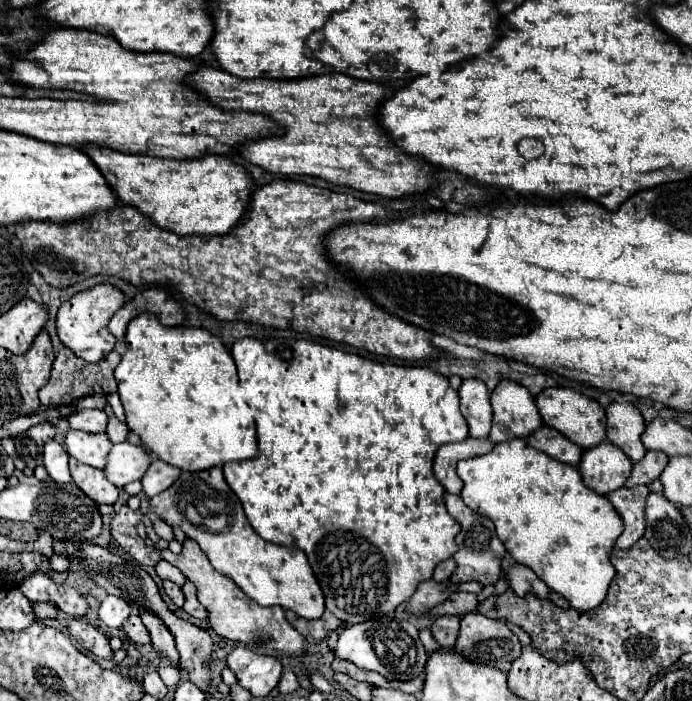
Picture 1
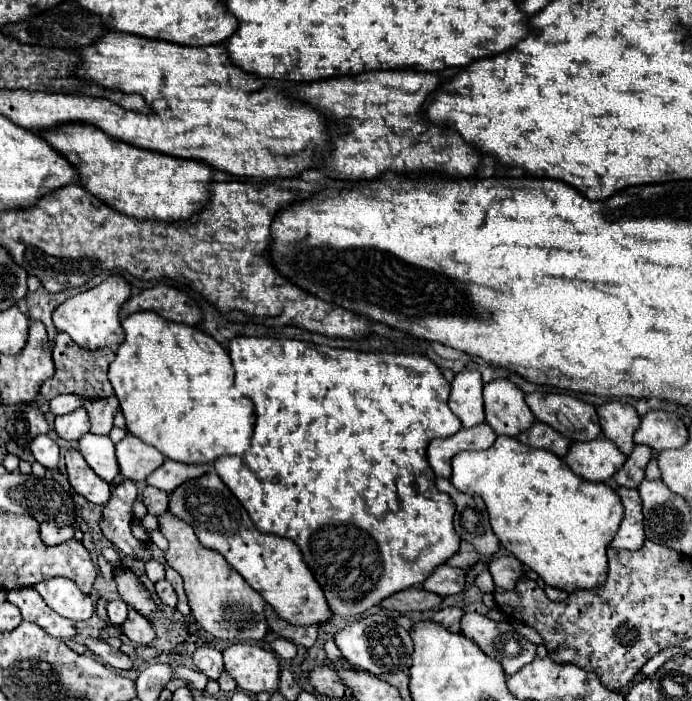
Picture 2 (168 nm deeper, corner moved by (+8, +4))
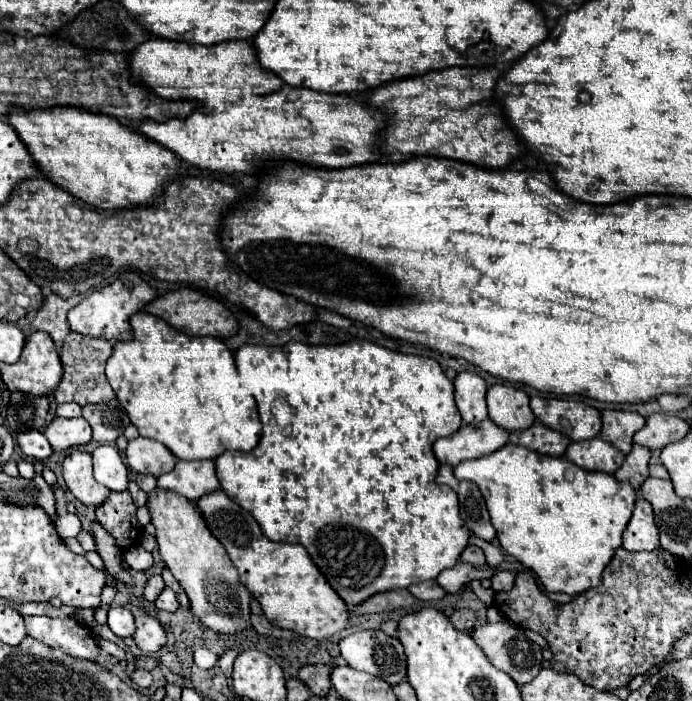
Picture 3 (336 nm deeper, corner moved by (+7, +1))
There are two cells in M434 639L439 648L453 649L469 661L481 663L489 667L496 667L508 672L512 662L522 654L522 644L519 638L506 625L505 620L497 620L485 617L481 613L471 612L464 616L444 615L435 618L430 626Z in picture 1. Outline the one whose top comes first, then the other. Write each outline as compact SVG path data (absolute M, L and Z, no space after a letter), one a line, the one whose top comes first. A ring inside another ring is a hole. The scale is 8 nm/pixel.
M471 612L461 616L459 635L453 648L469 661L508 672L512 662L522 654L523 647L520 643L519 638L509 629L505 620L492 619L481 613Z
M444 615L433 620L430 630L439 648L453 649L459 635L460 623L461 616L458 615Z

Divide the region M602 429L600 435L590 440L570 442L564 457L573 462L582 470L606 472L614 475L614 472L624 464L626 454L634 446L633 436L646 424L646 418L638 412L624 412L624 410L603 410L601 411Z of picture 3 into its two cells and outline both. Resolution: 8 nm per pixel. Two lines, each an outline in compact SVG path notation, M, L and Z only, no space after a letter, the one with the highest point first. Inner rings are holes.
M624 410L601 411L602 441L613 444L623 454L628 454L634 446L633 436L646 424L646 418L638 412Z
M597 435L590 440L571 441L564 457L582 470L614 475L614 472L624 464L626 455L613 444L602 441L600 435Z

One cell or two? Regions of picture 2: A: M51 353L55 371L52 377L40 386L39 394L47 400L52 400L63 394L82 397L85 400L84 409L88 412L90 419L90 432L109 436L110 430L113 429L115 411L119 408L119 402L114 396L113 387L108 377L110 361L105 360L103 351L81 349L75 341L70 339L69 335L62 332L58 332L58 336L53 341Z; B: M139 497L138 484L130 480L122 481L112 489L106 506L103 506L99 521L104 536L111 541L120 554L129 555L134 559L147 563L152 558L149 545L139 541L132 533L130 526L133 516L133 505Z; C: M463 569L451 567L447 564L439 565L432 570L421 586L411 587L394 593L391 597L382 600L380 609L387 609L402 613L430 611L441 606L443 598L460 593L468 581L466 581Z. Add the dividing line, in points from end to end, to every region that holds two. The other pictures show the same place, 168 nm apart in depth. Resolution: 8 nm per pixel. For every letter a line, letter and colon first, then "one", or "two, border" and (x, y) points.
A: two, border (113, 396), (87, 398), (85, 400)
B: one
C: two, border (420, 586), (432, 592), (443, 597)

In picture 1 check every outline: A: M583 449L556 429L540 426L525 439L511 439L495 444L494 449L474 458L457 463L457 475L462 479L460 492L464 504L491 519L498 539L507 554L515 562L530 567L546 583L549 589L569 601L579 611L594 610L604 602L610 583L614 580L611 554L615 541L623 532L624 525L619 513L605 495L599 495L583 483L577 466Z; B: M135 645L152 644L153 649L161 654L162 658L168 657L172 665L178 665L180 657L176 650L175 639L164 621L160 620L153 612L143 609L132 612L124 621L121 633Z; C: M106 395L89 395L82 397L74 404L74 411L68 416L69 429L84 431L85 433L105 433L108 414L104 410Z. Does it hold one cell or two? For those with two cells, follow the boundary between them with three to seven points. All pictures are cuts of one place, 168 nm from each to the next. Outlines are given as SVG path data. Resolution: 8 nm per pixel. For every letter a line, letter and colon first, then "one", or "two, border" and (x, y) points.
A: two, border (525, 439), (531, 446), (540, 451), (576, 467)
B: two, border (137, 612), (149, 633), (151, 642)
C: two, border (102, 410), (88, 407), (75, 412)

